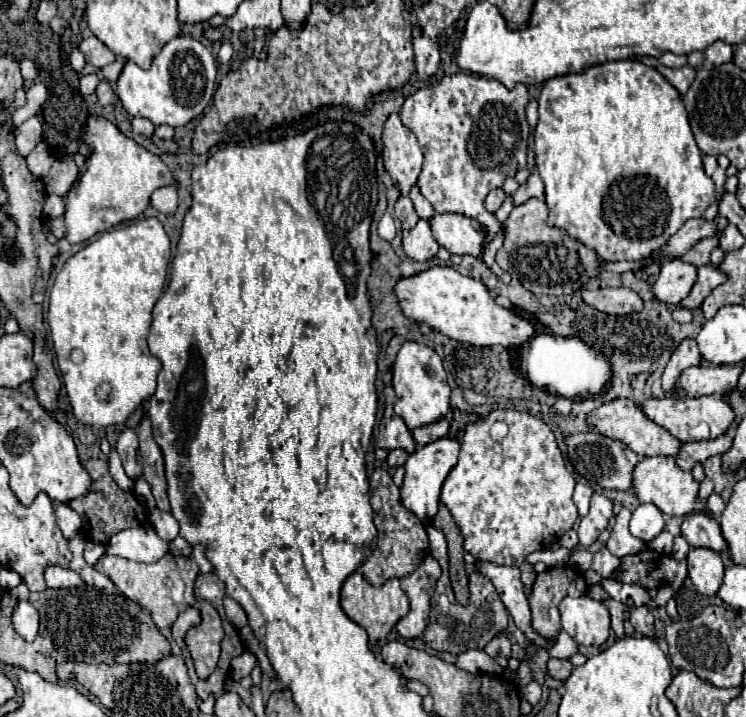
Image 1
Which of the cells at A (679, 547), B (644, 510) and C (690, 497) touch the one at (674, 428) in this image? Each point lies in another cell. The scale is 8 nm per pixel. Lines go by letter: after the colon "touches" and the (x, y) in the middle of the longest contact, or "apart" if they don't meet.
A: apart
B: apart
C: apart

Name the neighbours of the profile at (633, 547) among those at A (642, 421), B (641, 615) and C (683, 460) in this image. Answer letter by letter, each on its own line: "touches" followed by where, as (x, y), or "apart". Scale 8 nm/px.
A: apart
B: apart
C: apart

